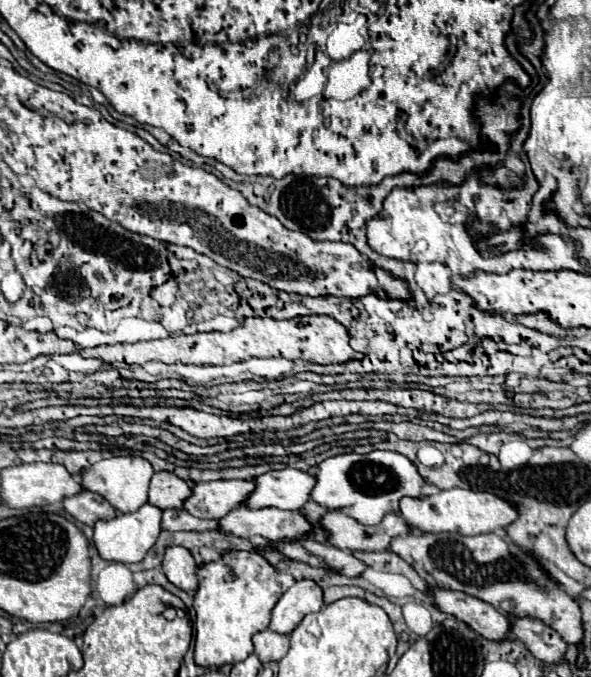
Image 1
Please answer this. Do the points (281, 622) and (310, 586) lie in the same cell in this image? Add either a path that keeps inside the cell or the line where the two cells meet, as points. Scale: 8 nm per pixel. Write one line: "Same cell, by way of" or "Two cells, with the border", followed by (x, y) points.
Same cell, by way of (301, 603)

